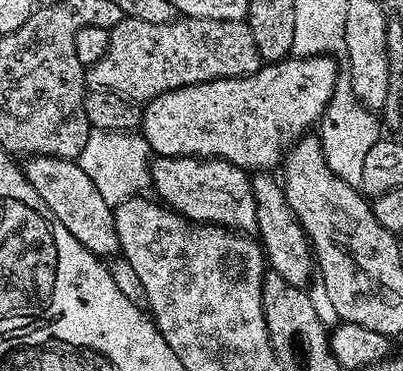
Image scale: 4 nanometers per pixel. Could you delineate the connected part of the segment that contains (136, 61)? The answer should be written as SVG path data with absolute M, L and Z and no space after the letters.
M124 17L116 27L110 28L110 32L105 57L86 68L86 86L124 95L140 105L178 87L252 75L261 66L251 28L238 19L221 21L176 17L170 23L155 25L153 21Z

